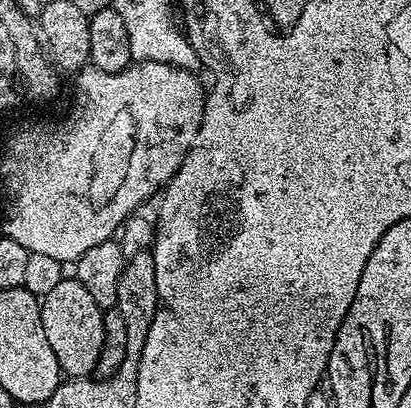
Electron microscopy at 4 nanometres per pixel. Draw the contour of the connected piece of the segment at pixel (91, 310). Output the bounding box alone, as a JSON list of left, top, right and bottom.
[40,276,103,379]

